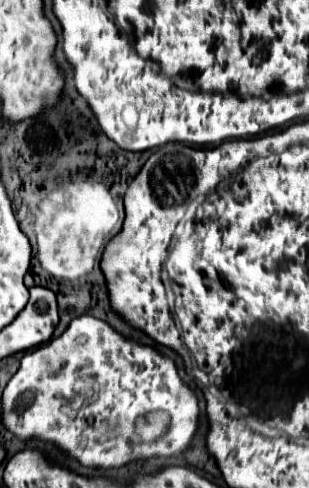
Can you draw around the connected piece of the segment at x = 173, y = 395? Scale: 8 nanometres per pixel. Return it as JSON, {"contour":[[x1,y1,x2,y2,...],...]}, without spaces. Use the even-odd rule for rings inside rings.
{"contour":[[87,314,71,320,69,328,63,332,63,336,59,336,59,340,53,340,47,346,39,346,37,350,21,358,19,370,13,374,7,388,3,390,1,404,1,422,5,430,9,430,15,438,51,442,59,446,63,452,67,452,71,458,75,458,81,466,95,470,123,468,127,464,149,460,153,456,171,458,185,454,187,450,191,450,193,434,199,428,197,394,181,380,177,366,173,364,173,358,161,354,153,346,143,346,135,340,123,338,105,320],[153,410,169,412,171,422,167,434,163,434,159,440,151,444,145,444,135,434,135,420,141,414]]}

